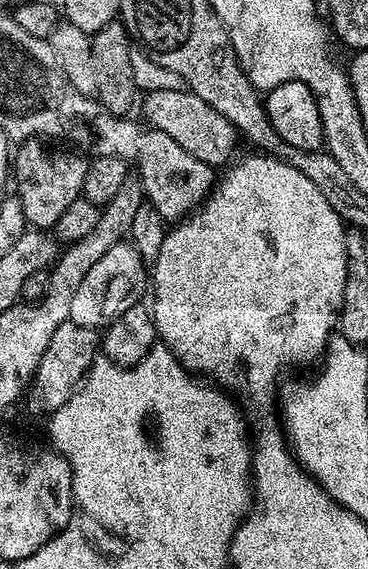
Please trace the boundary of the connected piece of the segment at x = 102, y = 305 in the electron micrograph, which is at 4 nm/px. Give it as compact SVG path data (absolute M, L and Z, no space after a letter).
M120 242L113 245L81 278L81 286L77 286L77 294L73 294L73 302L69 302L69 314L74 324L96 330L111 324L129 306L140 303L144 299L143 291L149 288L149 268L141 254L131 242Z

